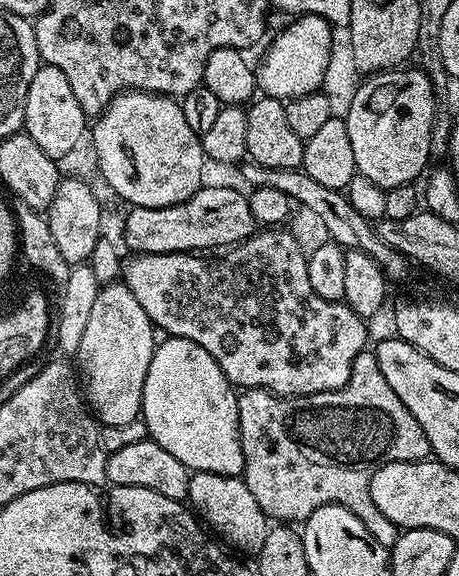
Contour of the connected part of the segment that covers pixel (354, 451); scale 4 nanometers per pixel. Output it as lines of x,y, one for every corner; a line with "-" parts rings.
362,351
356,362
352,362
352,374
340,390
311,396
278,396
263,388
245,389
238,397
238,425
242,431
246,485
271,521
305,522
320,506
339,504
352,510
352,514
368,526
368,534
372,534
380,546
388,549
393,546
400,530
388,522
376,502
372,502
372,478
380,466
425,460
431,451
424,430
420,430
420,422
412,418
412,410
408,410
408,406
396,398
396,390
388,386
373,351

